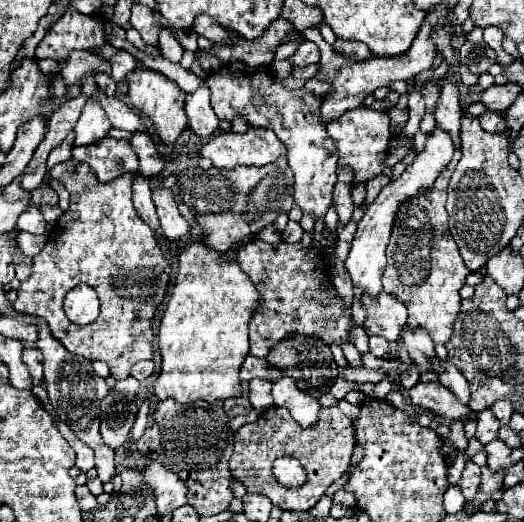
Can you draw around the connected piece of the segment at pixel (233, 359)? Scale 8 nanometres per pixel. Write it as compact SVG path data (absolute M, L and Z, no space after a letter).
M189 242L181 248L179 254L179 272L173 284L171 298L161 316L159 324L159 352L161 352L161 372L155 378L155 398L167 400L173 398L177 404L191 404L197 400L215 402L241 394L239 368L245 356L249 354L247 326L251 312L259 304L259 294L253 288L253 282L241 272L237 262L227 262L221 254L209 248L203 242Z

